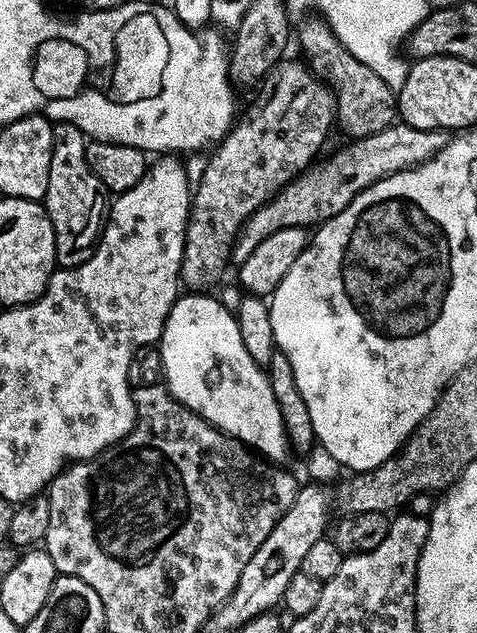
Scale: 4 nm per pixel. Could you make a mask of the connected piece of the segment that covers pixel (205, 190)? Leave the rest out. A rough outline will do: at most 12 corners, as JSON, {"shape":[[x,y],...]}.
{"shape":[[280,59],[193,193],[182,286],[224,278],[243,222],[316,162],[335,95]]}

